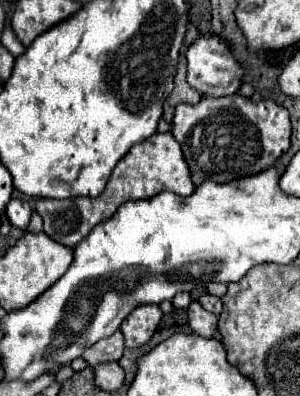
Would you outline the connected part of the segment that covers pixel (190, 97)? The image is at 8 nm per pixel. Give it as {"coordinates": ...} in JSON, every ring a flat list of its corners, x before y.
{"coordinates":[[184,53,180,55,180,63,178,63,178,71,174,75,174,89,168,95,166,103,164,103,164,119,172,121,174,117,174,107,178,103,198,103,202,95,198,95,198,91,194,91,188,83,186,83,186,57]]}

